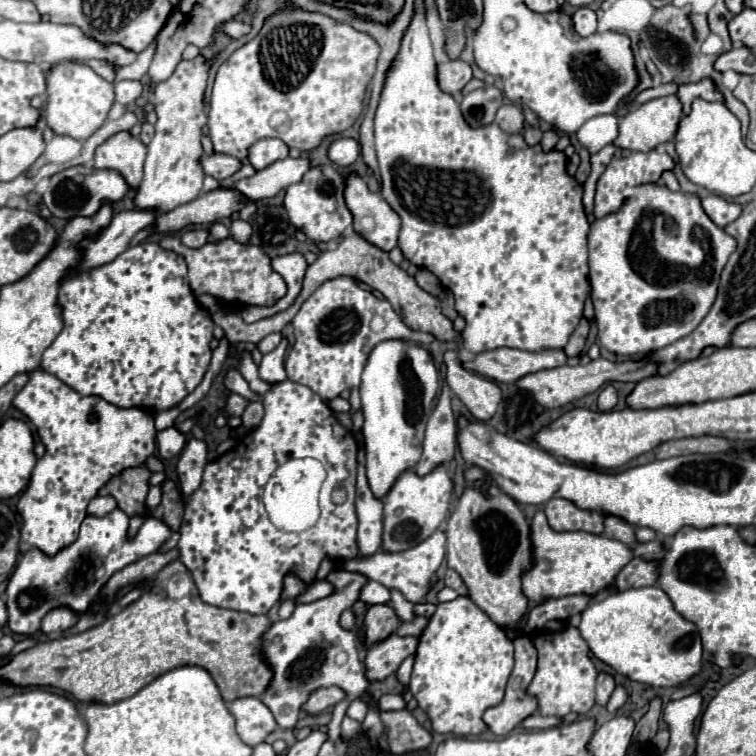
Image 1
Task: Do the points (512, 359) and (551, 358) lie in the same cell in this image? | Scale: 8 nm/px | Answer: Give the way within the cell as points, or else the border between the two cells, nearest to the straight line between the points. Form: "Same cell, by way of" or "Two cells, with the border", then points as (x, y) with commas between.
Same cell, by way of (531, 357)

